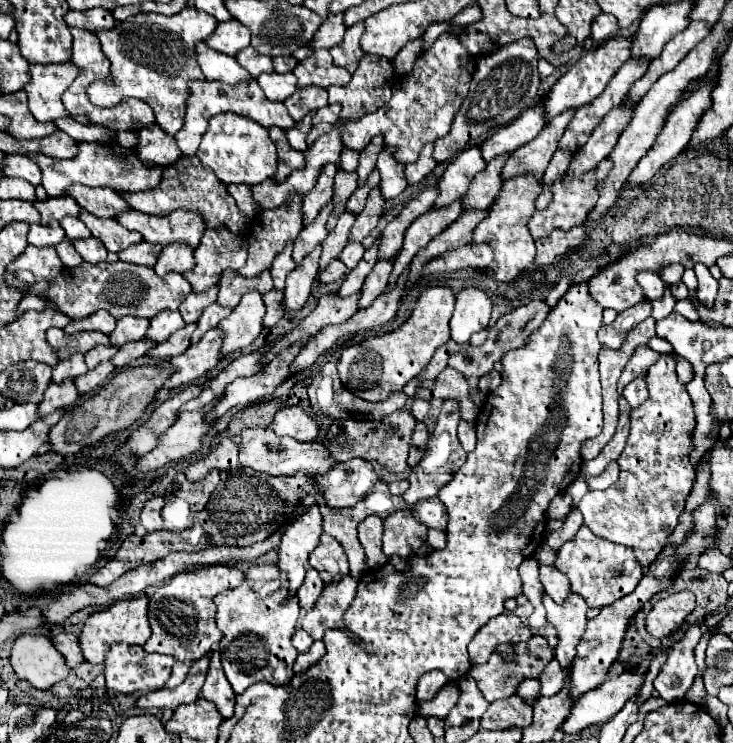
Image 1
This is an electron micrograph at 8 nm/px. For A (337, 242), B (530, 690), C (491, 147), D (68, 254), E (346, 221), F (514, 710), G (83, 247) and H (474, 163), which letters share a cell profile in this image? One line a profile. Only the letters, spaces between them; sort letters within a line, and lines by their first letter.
A E
B
C
D
F
G
H

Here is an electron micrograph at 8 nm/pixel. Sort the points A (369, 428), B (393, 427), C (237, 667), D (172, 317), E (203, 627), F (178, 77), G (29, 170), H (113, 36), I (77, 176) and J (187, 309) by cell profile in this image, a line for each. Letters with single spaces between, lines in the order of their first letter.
A B
C
D
E
F H
G
I
J

